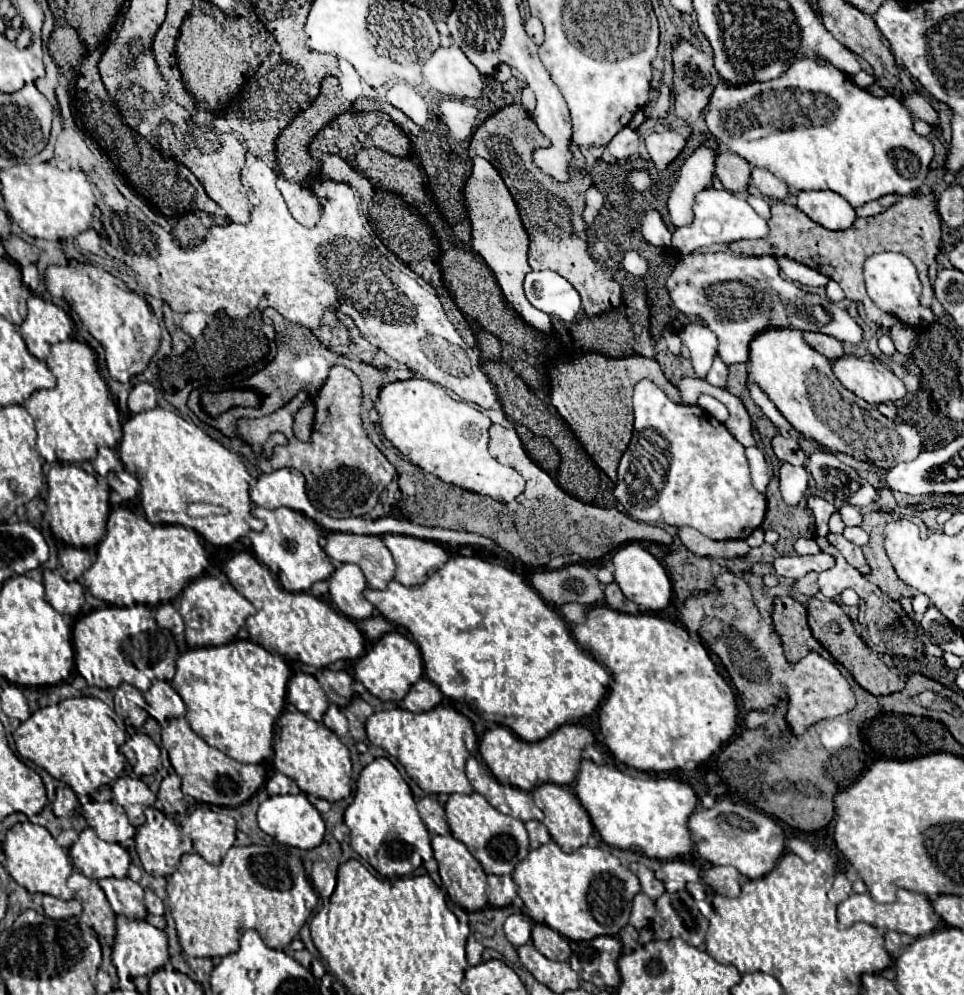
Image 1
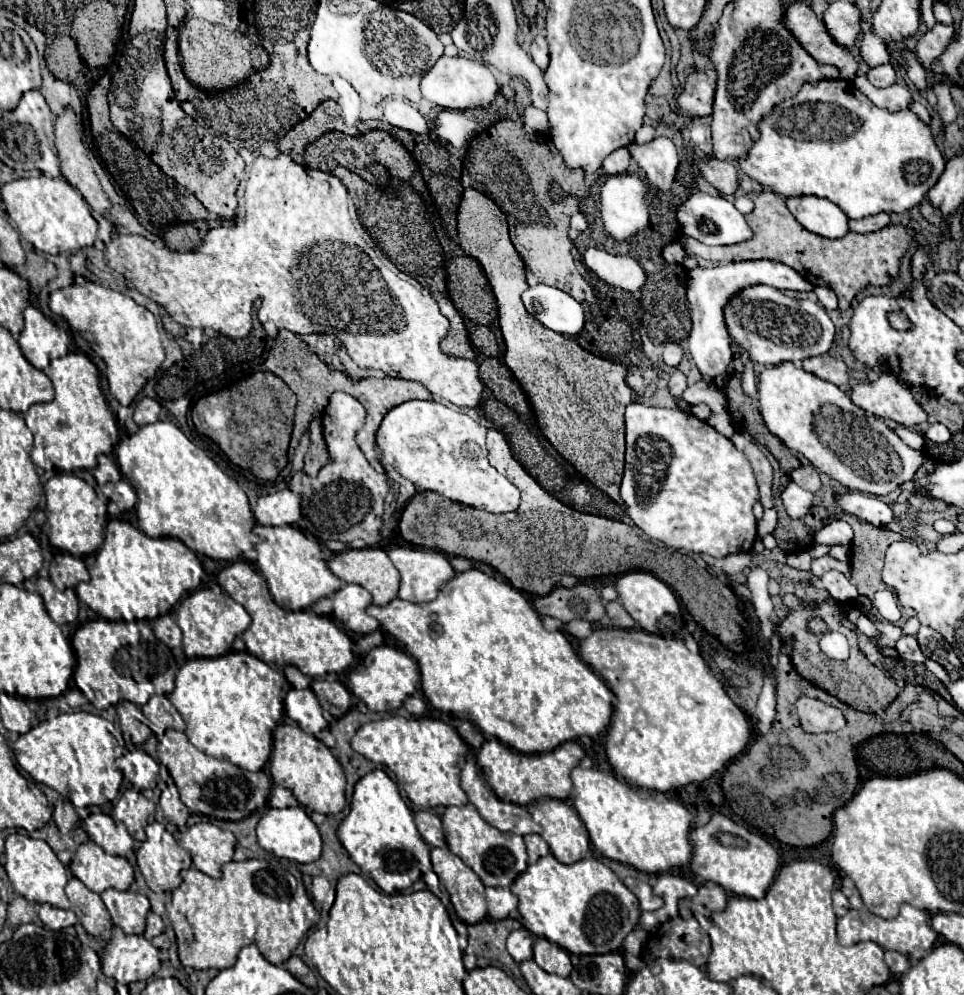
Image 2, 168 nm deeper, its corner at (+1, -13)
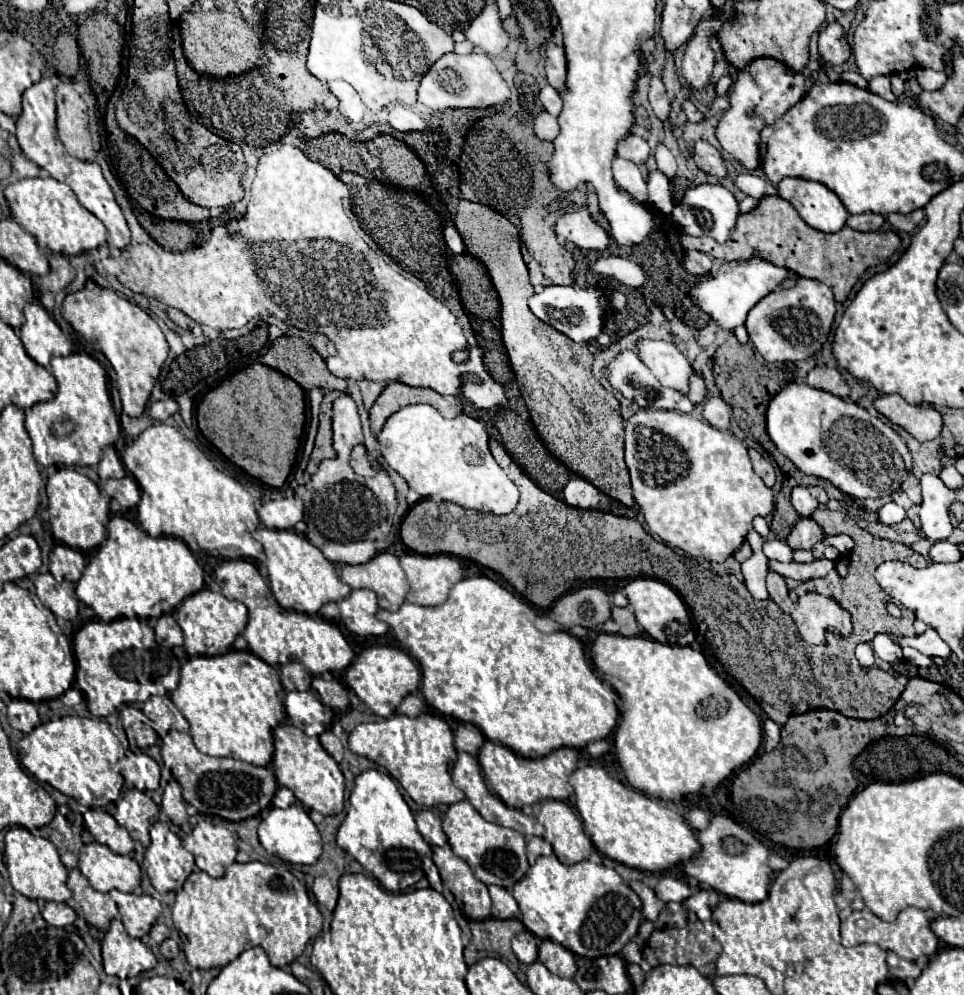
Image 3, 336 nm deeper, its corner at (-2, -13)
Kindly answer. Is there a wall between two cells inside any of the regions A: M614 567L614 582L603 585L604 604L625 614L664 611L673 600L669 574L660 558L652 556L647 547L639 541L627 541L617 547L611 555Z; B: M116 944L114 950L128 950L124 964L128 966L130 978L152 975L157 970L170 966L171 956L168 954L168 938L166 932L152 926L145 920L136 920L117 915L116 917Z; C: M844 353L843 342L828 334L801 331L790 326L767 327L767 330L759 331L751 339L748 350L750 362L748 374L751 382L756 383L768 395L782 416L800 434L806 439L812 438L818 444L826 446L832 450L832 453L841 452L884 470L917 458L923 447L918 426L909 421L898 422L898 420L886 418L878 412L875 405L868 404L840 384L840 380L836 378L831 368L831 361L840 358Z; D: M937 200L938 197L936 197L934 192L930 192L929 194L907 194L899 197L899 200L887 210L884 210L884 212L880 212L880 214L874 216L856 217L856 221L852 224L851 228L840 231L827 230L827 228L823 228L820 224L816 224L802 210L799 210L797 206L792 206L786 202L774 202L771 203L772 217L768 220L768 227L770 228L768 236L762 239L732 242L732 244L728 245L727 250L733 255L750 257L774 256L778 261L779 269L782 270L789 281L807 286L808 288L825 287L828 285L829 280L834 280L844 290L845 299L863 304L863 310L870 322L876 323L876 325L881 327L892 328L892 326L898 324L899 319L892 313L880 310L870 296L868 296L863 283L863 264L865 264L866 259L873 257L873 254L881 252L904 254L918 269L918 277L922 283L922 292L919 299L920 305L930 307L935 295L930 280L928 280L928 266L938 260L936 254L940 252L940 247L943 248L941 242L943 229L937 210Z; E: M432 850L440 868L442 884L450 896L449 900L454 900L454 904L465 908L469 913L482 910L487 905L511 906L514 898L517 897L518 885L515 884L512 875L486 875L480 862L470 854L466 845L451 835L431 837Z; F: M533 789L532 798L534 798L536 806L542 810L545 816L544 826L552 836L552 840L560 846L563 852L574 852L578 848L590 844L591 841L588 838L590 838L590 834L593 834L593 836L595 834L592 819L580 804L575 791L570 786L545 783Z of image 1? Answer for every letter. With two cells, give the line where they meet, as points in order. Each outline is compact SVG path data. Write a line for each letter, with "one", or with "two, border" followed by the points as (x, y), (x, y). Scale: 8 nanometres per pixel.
A: two, border (615, 581), (619, 589), (637, 605), (640, 611)
B: one
C: two, border (803, 331), (801, 334), (803, 339), (819, 353), (831, 360)
D: two, border (776, 258), (779, 256), (790, 257), (827, 275), (831, 279)
E: two, border (487, 875), (486, 897), (489, 904)
F: one

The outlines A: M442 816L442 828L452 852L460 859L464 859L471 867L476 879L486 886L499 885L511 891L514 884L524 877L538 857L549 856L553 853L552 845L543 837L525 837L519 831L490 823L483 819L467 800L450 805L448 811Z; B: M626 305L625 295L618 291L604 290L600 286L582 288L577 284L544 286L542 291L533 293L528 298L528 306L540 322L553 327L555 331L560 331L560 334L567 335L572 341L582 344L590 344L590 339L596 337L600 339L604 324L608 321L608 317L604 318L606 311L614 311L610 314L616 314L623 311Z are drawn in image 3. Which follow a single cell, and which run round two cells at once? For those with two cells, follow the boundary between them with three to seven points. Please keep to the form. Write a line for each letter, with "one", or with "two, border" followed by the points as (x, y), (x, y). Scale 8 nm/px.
A: two, border (525, 837), (526, 858), (530, 864)
B: one

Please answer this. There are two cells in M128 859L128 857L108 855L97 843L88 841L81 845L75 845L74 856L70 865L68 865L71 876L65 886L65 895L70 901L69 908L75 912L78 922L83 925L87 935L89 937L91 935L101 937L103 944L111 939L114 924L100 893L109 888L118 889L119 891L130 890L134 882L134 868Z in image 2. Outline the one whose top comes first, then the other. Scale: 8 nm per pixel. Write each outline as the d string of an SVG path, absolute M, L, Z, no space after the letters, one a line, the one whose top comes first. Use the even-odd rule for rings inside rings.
M88 841L75 845L68 870L95 893L103 893L109 888L128 891L134 882L134 868L128 859L108 855L97 843Z
M71 875L65 886L65 895L70 901L69 908L75 912L87 935L101 937L103 944L108 942L114 924L100 894L91 891L82 881Z

